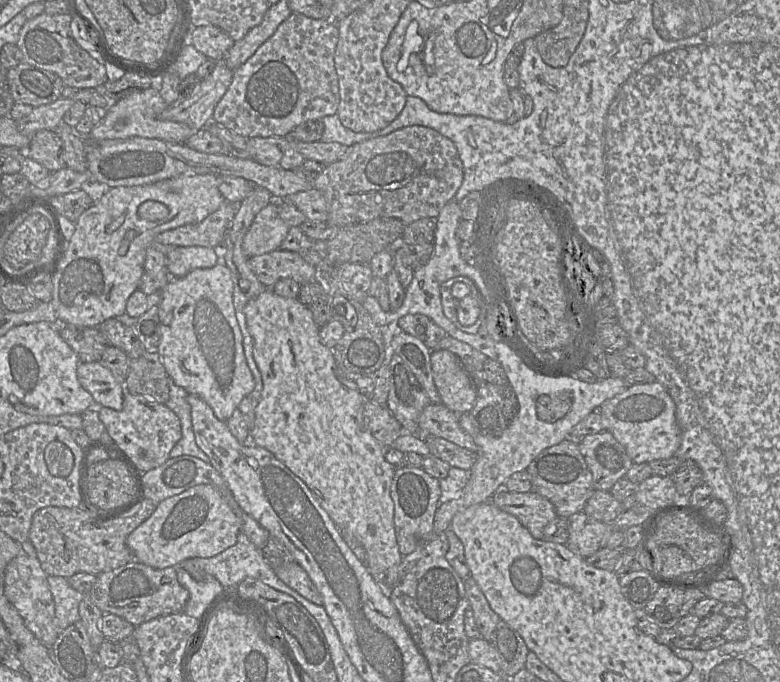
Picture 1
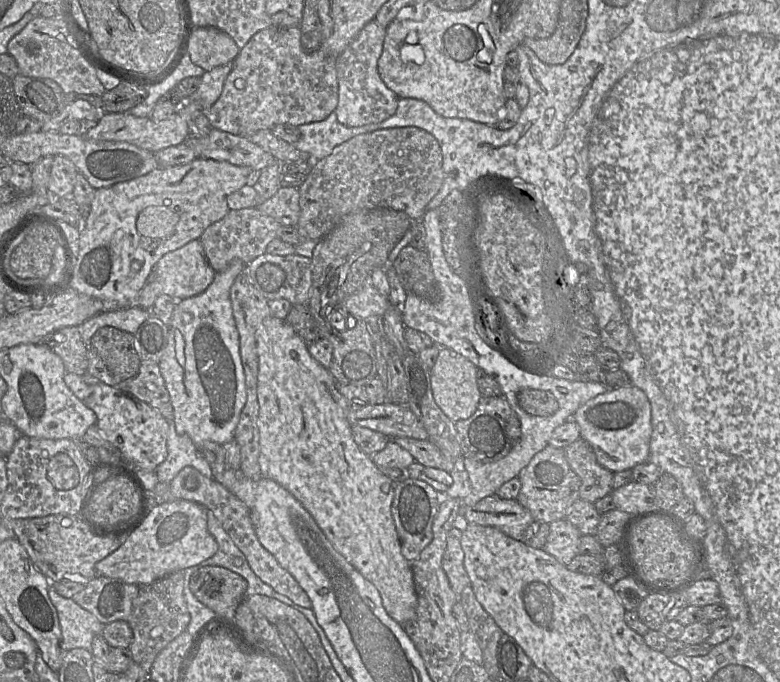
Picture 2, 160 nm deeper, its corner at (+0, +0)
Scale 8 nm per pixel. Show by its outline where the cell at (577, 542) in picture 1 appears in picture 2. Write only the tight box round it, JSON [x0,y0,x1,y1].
[542,519,579,565]

